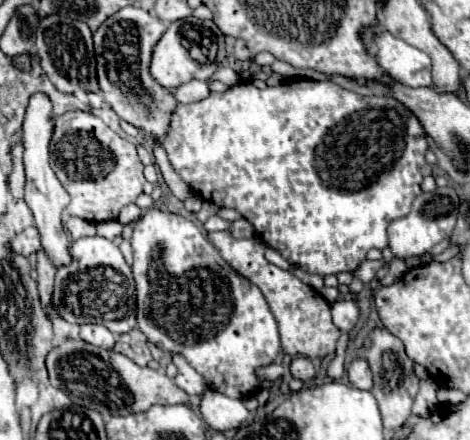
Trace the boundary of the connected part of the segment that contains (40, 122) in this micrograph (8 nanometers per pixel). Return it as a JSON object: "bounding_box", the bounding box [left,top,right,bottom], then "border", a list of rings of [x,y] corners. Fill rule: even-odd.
{"bounding_box":[23,93,71,267],"border":[[[35,93],[29,99],[25,119],[23,119],[23,145],[25,145],[25,173],[27,173],[27,185],[25,185],[25,203],[35,215],[35,227],[41,235],[41,245],[45,251],[49,251],[49,259],[55,267],[61,267],[65,263],[71,263],[69,255],[69,237],[63,231],[61,225],[61,211],[69,205],[69,193],[59,183],[57,175],[49,167],[49,143],[53,135],[53,103],[47,93]]]}

